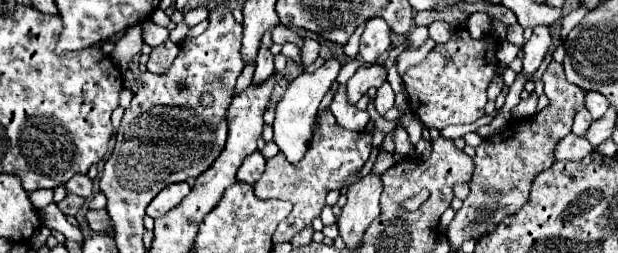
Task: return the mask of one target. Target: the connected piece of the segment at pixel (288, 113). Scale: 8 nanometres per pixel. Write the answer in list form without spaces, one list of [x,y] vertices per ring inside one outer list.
[[[330,58],[324,62],[322,68],[318,68],[314,74],[300,74],[298,78],[294,78],[288,88],[284,98],[278,102],[276,108],[276,120],[274,120],[274,142],[280,146],[280,150],[286,154],[288,162],[300,162],[302,156],[308,150],[308,140],[312,138],[312,128],[316,122],[316,114],[318,114],[318,106],[324,98],[324,94],[328,92],[328,88],[332,86],[332,82],[336,80],[336,76],[340,74],[340,60],[338,58]]]

